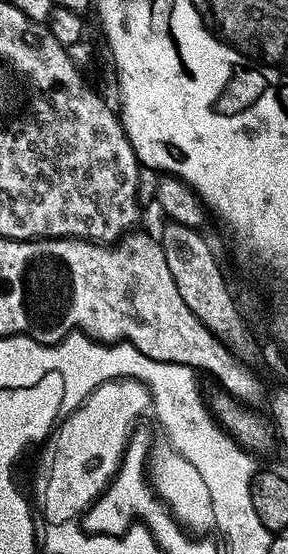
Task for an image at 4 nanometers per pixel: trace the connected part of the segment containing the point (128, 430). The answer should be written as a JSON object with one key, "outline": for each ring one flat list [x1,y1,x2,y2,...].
{"outline":[[115,380,99,387,79,407,83,408,68,415,38,449,35,481,29,487,38,515,54,526,74,525,108,489,135,426,152,407,151,392,138,380]]}

